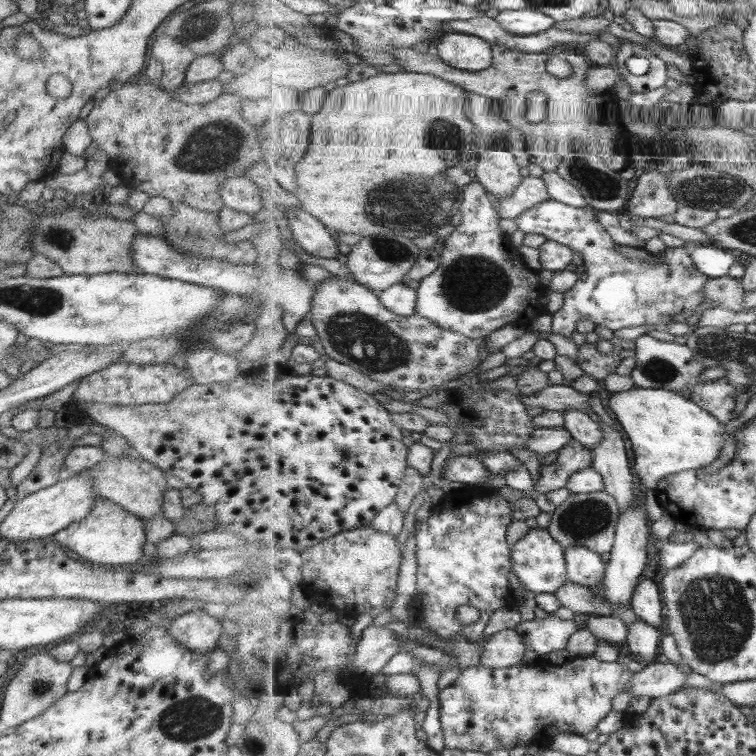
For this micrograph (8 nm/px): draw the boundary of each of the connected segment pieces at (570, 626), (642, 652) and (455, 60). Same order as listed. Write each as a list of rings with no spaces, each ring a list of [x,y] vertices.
[[[548,616],[540,620],[527,620],[516,628],[523,642],[539,657],[555,650],[565,650],[571,635],[583,628],[580,618],[561,620]]]
[[[639,619],[628,625],[626,650],[633,654],[635,660],[642,664],[655,663],[661,653],[661,632],[656,626]]]
[[[448,33],[437,49],[446,64],[463,71],[479,72],[494,64],[494,47],[479,36]]]

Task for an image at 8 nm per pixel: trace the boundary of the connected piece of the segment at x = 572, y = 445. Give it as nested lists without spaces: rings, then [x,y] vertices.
[[[571,437],[562,450],[558,451],[555,463],[540,470],[536,490],[538,493],[547,494],[567,487],[571,476],[592,467],[593,463],[591,449],[581,444],[575,437]]]

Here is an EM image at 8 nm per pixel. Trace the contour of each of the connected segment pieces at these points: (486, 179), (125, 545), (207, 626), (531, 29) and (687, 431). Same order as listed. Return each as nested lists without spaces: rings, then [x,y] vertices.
[[[497,147],[480,150],[473,174],[496,198],[509,196],[523,178],[515,156],[507,148]]]
[[[99,497],[83,520],[68,525],[51,537],[59,546],[63,544],[71,552],[77,552],[79,556],[97,564],[127,566],[127,569],[138,567],[138,558],[143,555],[143,544],[146,542],[142,520],[121,506]]]
[[[203,609],[185,612],[167,624],[168,633],[194,653],[213,650],[221,634],[219,619],[209,616]]]
[[[537,9],[507,10],[496,16],[507,33],[516,36],[540,34],[555,26],[556,21]]]
[[[633,386],[628,391],[612,393],[608,406],[632,443],[634,469],[646,488],[655,490],[661,480],[679,472],[704,469],[721,454],[724,433],[721,422],[675,391]]]

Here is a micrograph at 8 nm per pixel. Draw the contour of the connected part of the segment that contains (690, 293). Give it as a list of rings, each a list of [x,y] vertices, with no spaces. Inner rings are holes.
[[[550,198],[514,219],[517,228],[525,235],[542,234],[546,240],[560,242],[575,252],[579,252],[586,266],[575,287],[563,293],[563,306],[552,315],[551,331],[553,333],[570,338],[578,327],[578,322],[583,319],[592,320],[595,324],[612,331],[628,326],[643,326],[643,324],[653,325],[654,330],[662,331],[665,330],[667,322],[675,318],[677,314],[685,310],[693,310],[704,302],[702,289],[710,278],[696,268],[690,253],[691,249],[669,247],[658,254],[650,254],[650,258],[627,258],[618,250],[618,245],[596,218],[595,208],[591,206],[584,209],[575,208]]]

